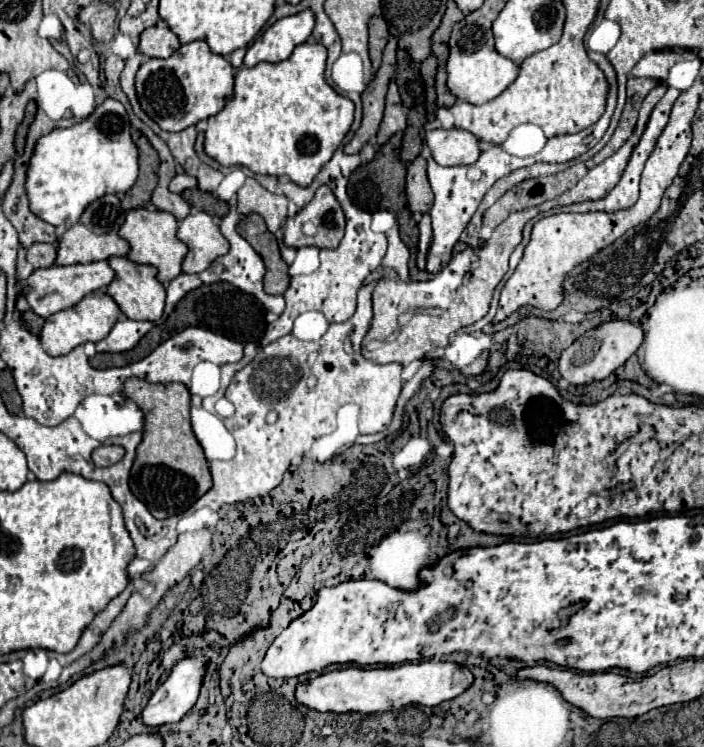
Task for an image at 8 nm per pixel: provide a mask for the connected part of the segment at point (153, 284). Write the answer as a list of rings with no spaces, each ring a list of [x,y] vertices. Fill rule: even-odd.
[[[111,256],[107,262],[115,270],[115,278],[107,286],[107,294],[117,302],[119,310],[131,320],[151,320],[151,322],[159,320],[165,304],[165,288],[155,276],[157,274],[155,266],[137,264],[125,256]]]

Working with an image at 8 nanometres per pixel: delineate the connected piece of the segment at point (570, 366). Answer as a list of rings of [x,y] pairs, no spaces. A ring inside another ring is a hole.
[[[611,320],[597,328],[587,330],[583,336],[579,336],[559,358],[559,372],[569,384],[589,384],[593,380],[607,378],[615,368],[619,368],[635,350],[641,346],[643,340],[643,328],[629,322],[629,320]]]

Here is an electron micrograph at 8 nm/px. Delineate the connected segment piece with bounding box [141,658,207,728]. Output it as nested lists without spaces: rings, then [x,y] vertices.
[[[183,658],[175,664],[169,678],[153,692],[143,710],[145,726],[163,726],[179,722],[197,702],[205,674],[205,658]]]

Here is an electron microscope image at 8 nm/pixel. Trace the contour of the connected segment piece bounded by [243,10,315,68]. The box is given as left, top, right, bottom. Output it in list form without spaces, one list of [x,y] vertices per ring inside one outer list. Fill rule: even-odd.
[[[303,10],[293,16],[279,18],[265,32],[261,32],[245,54],[245,66],[255,66],[261,60],[281,62],[287,60],[297,44],[303,44],[315,26],[315,14]]]

